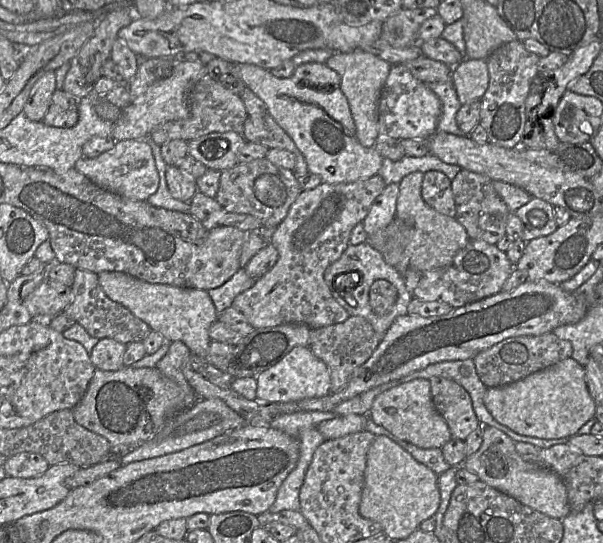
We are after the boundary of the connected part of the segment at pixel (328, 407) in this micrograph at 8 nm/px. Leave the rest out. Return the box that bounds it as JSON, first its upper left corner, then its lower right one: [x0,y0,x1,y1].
[278,280,587,414]

